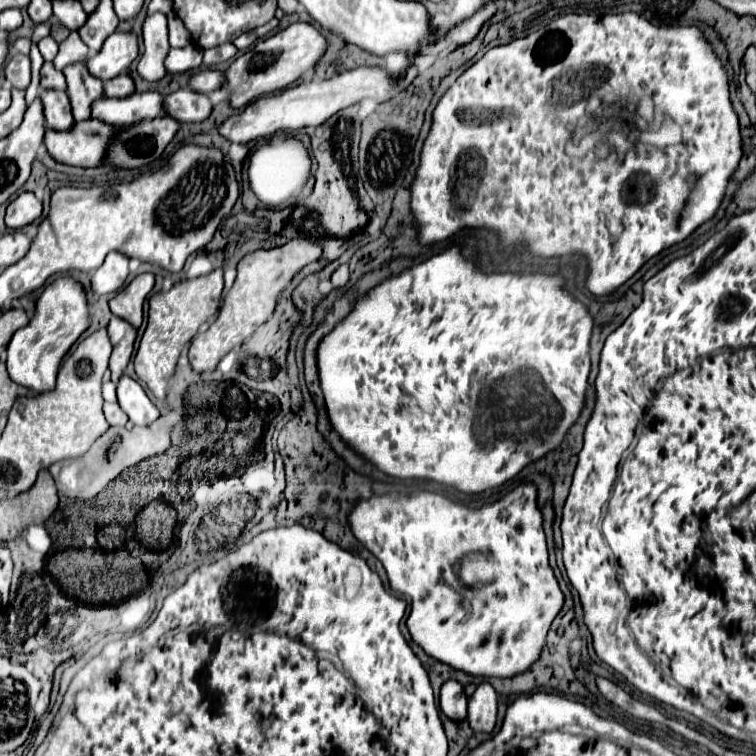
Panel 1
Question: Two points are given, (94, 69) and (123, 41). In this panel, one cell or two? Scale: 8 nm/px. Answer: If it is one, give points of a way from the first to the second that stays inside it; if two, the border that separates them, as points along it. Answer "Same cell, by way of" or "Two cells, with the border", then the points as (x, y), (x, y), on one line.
Same cell, by way of (112, 55)

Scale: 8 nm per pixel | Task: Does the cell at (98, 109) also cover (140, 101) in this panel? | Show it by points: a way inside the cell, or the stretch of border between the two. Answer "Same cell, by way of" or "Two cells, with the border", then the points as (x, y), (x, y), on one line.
Same cell, by way of (119, 108)

